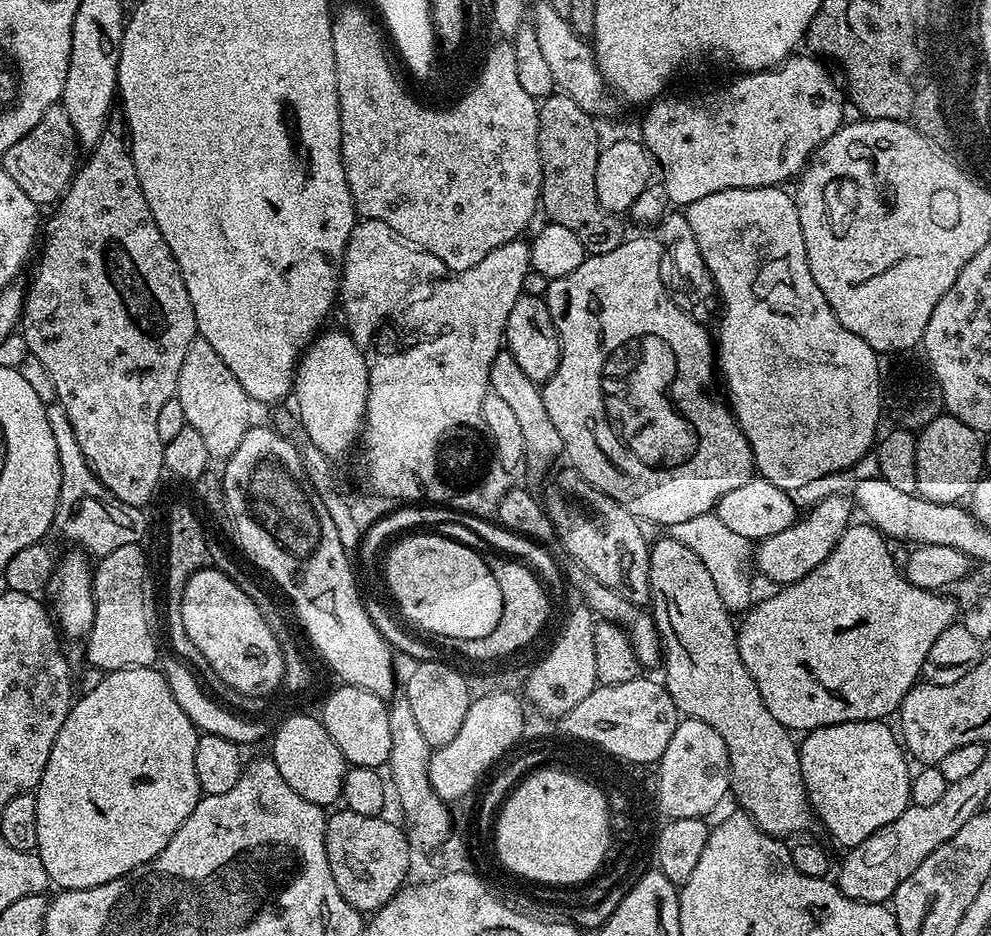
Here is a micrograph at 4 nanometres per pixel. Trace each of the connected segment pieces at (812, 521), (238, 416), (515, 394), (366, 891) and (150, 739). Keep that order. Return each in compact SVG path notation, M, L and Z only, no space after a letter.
M847 495L825 496L818 499L808 513L801 515L795 524L791 524L779 534L770 534L770 538L759 541L754 548L754 568L776 586L793 584L798 578L806 578L814 566L826 562L826 558L836 549L836 543L853 523L854 504Z
M199 338L192 343L190 350L186 350L186 358L182 358L175 399L182 402L188 427L198 430L212 458L232 456L253 423L254 404L248 399L246 390L242 390L242 382L238 382L238 378L230 374L226 362L214 354L214 346Z
M501 350L490 366L490 388L498 394L498 398L504 399L510 405L514 419L522 430L526 469L528 468L529 474L547 477L548 467L556 459L561 459L564 447L562 438L558 438L558 430L554 427L554 422L550 422L550 414L546 414L546 402L541 389L533 380L526 378L518 362L514 362L514 358L507 350Z
M335 812L327 817L324 841L330 874L346 902L362 914L376 912L394 894L405 887L412 868L414 848L409 844L405 829L383 815L363 816L353 812Z
M123 668L117 672L109 672L95 690L83 693L73 703L68 712L66 722L62 722L62 730L58 730L58 738L54 738L54 746L50 750L50 758L46 762L46 770L42 774L40 784L34 789L36 805L38 806L38 842L36 852L42 858L42 866L46 866L49 881L60 890L70 888L93 888L102 886L114 878L122 878L127 872L141 868L150 862L164 849L166 842L174 838L174 834L190 818L194 806L202 795L198 774L194 770L194 750L198 746L200 736L198 729L186 716L177 699L170 692L164 673L151 668Z

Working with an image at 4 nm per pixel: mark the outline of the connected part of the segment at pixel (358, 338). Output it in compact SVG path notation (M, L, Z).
M361 219L351 231L344 251L344 264L341 272L338 298L344 306L346 331L360 348L367 349L374 332L382 326L382 312L394 308L396 304L412 302L428 294L430 280L442 279L447 268L437 255L430 254L411 244L398 234L393 227L377 219Z

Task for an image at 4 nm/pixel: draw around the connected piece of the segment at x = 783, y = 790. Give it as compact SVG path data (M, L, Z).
M663 538L651 545L650 558L650 611L656 620L656 629L660 635L662 649L662 683L667 688L670 698L674 698L674 706L681 717L689 720L701 720L706 726L714 726L726 742L726 754L730 758L730 792L740 799L739 807L763 832L769 832L777 838L789 838L804 832L808 823L813 823L814 813L808 802L808 791L804 788L802 766L800 765L800 749L797 741L792 741L793 733L766 710L766 702L762 702L762 694L758 694L758 686L754 678L750 678L750 670L742 662L740 647L736 641L737 625L733 613L722 602L722 594L718 594L718 586L714 586L714 578L710 578L710 570L690 546L682 546L682 542L671 538Z

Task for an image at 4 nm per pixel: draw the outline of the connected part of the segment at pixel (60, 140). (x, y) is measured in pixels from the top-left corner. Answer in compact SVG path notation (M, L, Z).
M63 103L51 104L38 126L30 130L2 157L2 171L10 174L18 186L32 199L33 205L55 205L60 197L68 190L72 178L76 174L78 141L74 126L70 126L70 117L66 114Z

